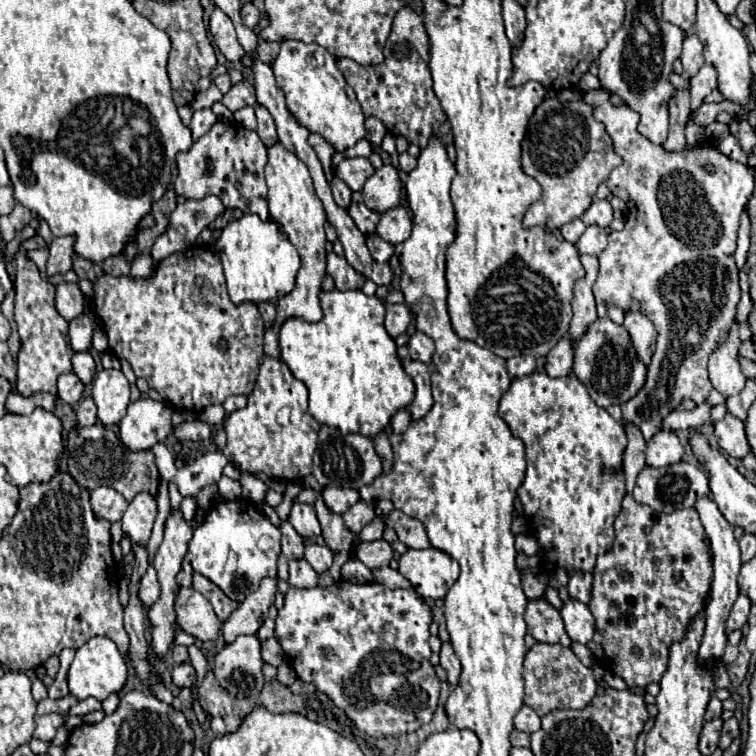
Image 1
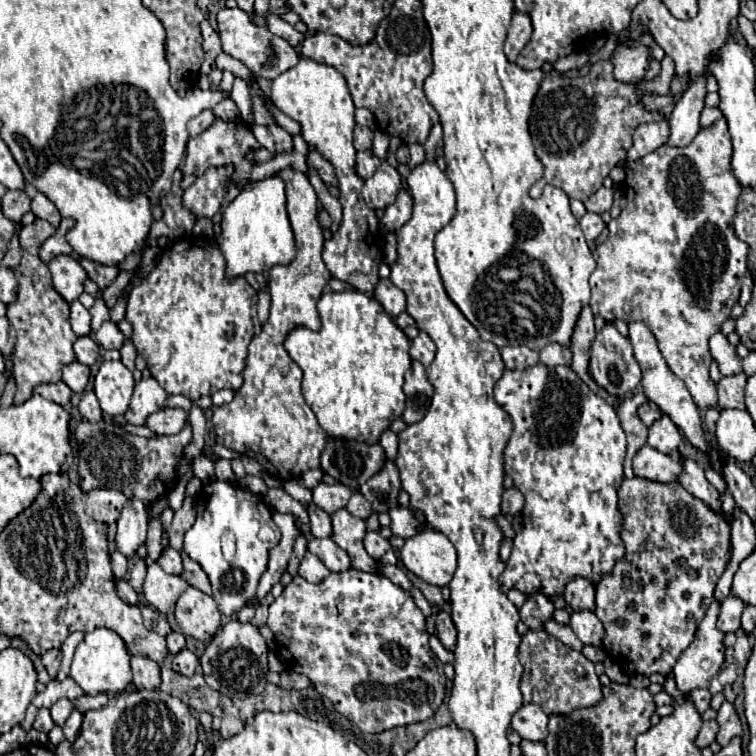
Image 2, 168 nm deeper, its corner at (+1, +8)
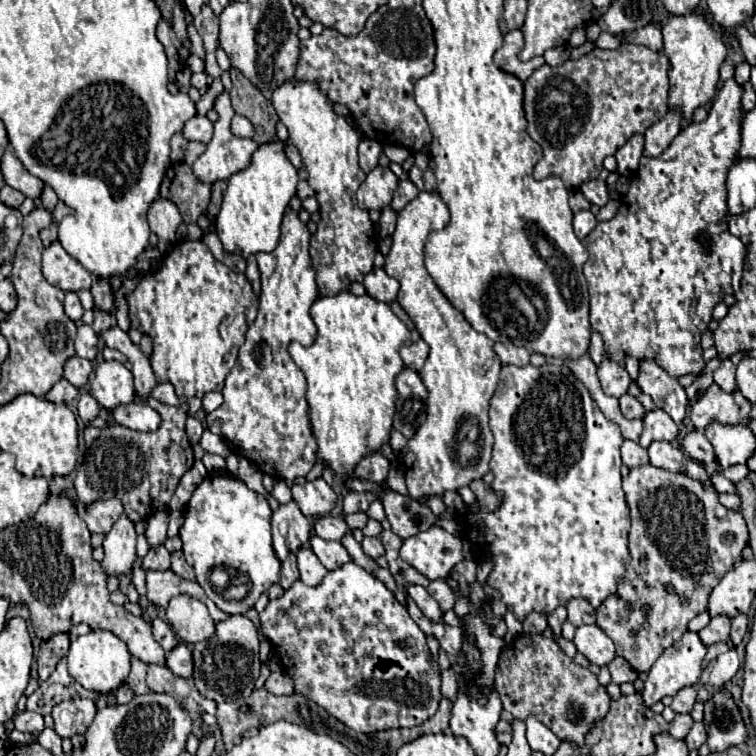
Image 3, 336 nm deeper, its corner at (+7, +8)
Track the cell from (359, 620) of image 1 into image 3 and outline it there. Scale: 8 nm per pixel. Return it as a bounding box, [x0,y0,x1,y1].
[260,562,442,734]

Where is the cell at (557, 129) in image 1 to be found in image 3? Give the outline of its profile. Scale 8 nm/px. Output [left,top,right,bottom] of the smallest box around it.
[524,44,670,190]

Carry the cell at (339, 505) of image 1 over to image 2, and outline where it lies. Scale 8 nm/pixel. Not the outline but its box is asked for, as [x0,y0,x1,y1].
[312,484,352,514]

